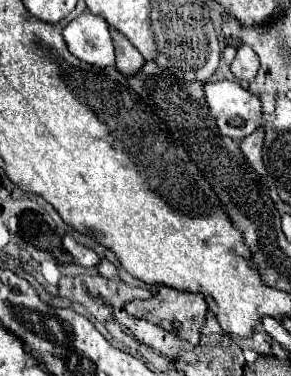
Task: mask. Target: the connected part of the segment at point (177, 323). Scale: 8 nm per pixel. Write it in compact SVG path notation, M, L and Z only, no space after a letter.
M160 286L160 290L150 298L150 300L134 300L126 306L128 314L154 322L162 328L166 328L168 332L178 334L182 340L188 340L192 344L198 344L200 340L200 328L206 320L206 312L208 312L208 304L204 302L202 294L192 294L186 290L178 290L178 288L168 288L168 286Z

